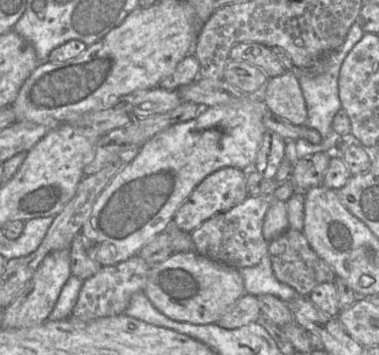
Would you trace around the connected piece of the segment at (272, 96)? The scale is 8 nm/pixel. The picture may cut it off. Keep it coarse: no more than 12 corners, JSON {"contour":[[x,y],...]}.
{"contour":[[293,71],[269,78],[269,111],[305,125],[306,103]]}

